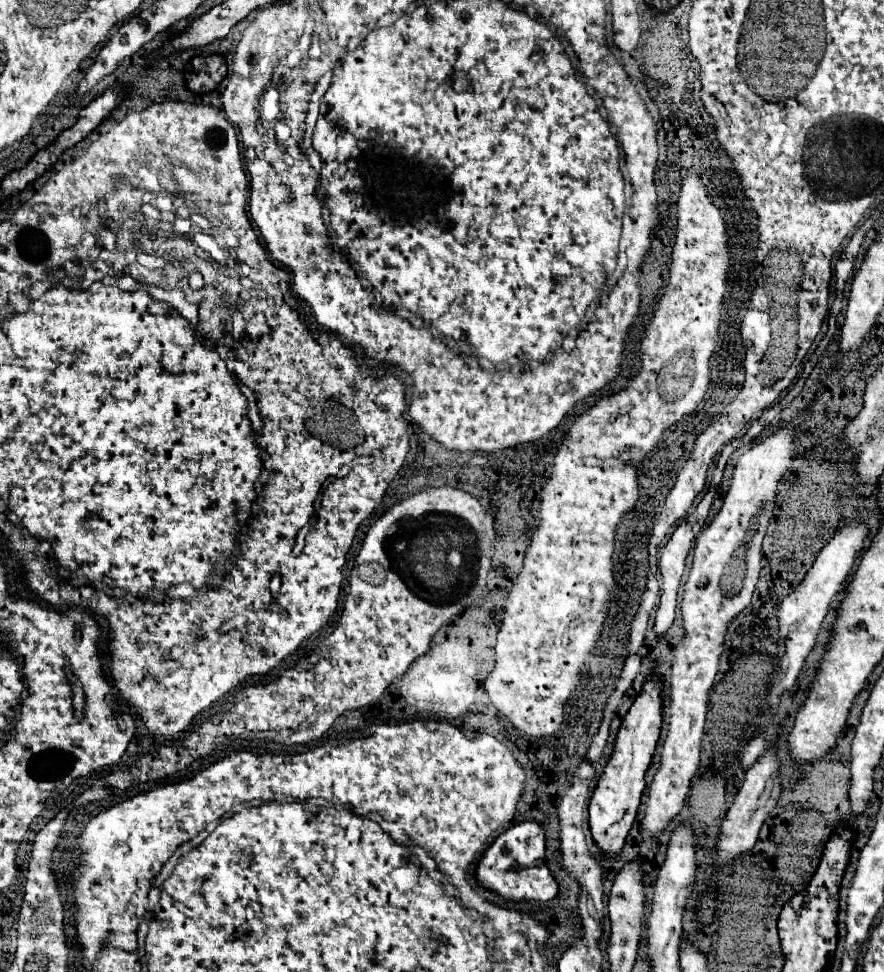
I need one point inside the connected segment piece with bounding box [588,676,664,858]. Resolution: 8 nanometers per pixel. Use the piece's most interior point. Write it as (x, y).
(613, 808)

